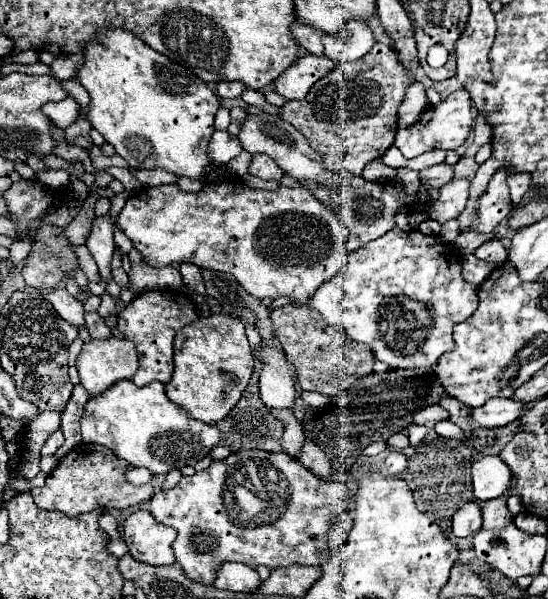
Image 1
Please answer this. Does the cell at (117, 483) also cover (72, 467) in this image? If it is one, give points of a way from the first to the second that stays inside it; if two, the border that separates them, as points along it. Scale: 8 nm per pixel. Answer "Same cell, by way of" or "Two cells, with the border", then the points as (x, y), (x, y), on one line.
Same cell, by way of (94, 476)

